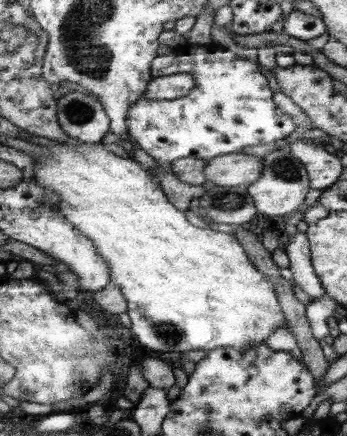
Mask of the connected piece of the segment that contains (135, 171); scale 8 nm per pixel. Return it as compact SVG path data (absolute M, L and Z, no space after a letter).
M76 139L71 140L65 140L64 142L58 142L58 143L64 143L64 145L56 145L54 147L47 147L48 157L38 157L35 159L36 165L35 165L35 181L39 183L40 186L46 187L47 189L50 189L51 191L57 192L59 194L59 197L61 198L61 201L59 202L59 211L82 233L87 235L88 238L92 239L92 242L95 243L95 247L99 251L101 255L106 259L106 262L108 263L108 266L111 269L111 280L112 284L116 283L119 286L119 289L121 290L121 293L124 295L124 298L127 300L127 313L129 314L131 318L131 330L136 336L136 340L142 344L142 346L147 350L153 350L153 351L160 351L160 352L179 352L184 353L188 352L189 350L205 350L210 351L214 349L219 349L222 347L232 347L236 350L246 350L247 348L250 348L253 346L253 344L262 344L264 345L265 342L267 342L268 337L272 337L272 334L275 334L276 331L280 329L280 326L287 326L287 317L283 313L282 309L282 303L279 301L279 292L275 289L276 283L272 282L271 279L268 279L267 276L263 273L263 271L259 270L259 267L255 265L251 261L251 257L247 254L247 251L244 250L243 245L238 241L238 238L234 234L230 233L223 233L217 230L213 230L210 227L209 228L200 228L198 226L194 226L194 224L190 223L186 219L186 215L184 211L181 211L179 208L176 208L170 200L166 197L166 194L162 192L162 188L159 186L159 183L156 182L155 178L152 176L152 172L150 170L146 170L138 161L135 161L134 159L127 157L127 158L120 158L120 156L116 156L116 154L112 154L112 152L108 152L106 148L102 148L102 143L100 145L94 145L94 143L84 143L81 141L78 141Z

